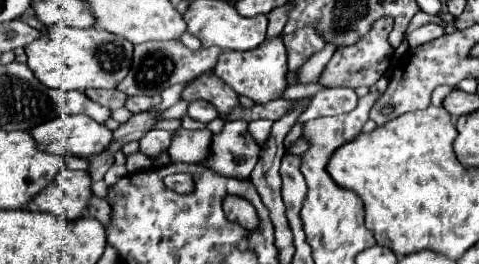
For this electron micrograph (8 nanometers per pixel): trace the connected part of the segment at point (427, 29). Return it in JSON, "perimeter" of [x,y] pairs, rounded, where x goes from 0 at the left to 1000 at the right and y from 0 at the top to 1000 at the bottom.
{"perimeter":[[[891,87],[891,95],[879,95],[875,110],[866,110],[862,125],[854,125],[850,155],[854,155],[854,178],[871,178],[879,163],[891,163],[891,155],[908,148],[908,140],[921,140],[925,125],[929,125],[925,95],[916,95],[916,87]]]}

